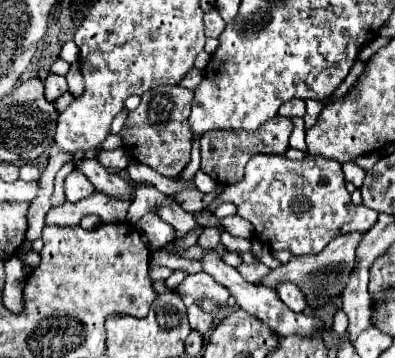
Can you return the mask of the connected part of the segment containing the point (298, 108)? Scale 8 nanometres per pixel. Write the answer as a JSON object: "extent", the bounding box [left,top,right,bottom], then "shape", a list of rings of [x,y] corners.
{"extent":[280,101,306,117],"shape":[[[286,101],[282,107],[280,107],[280,115],[286,115],[286,117],[302,117],[306,113],[306,103],[304,101]]]}

